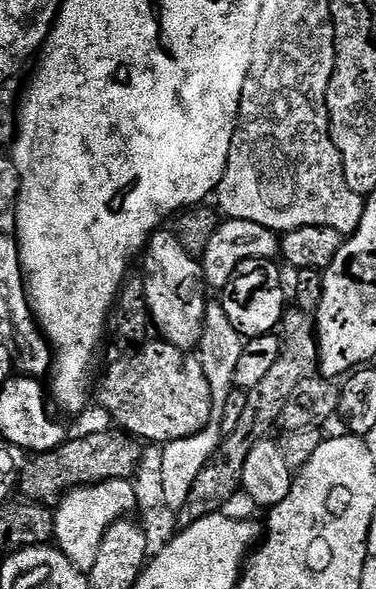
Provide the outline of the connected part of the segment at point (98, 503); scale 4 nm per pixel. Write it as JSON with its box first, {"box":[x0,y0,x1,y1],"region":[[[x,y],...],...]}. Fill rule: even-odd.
{"box":[54,479,136,571],"region":[[[128,479],[74,488],[62,498],[54,511],[54,539],[58,550],[64,552],[72,565],[76,565],[81,571],[90,571],[96,562],[97,550],[100,549],[106,530],[118,520],[125,520],[136,505],[134,485]]]}

